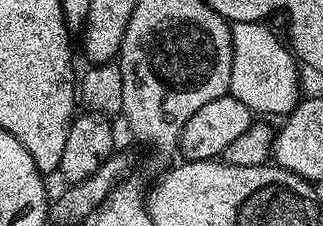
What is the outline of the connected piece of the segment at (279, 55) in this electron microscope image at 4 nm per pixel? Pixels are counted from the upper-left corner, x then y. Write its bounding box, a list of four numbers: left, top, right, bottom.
[231,21,302,114]

